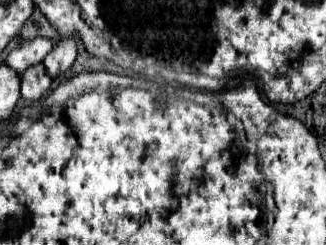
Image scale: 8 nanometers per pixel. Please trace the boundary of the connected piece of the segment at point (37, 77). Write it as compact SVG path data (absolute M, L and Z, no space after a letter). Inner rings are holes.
M43 62L29 66L21 74L21 96L27 100L37 100L41 98L51 86L51 78L43 66Z

